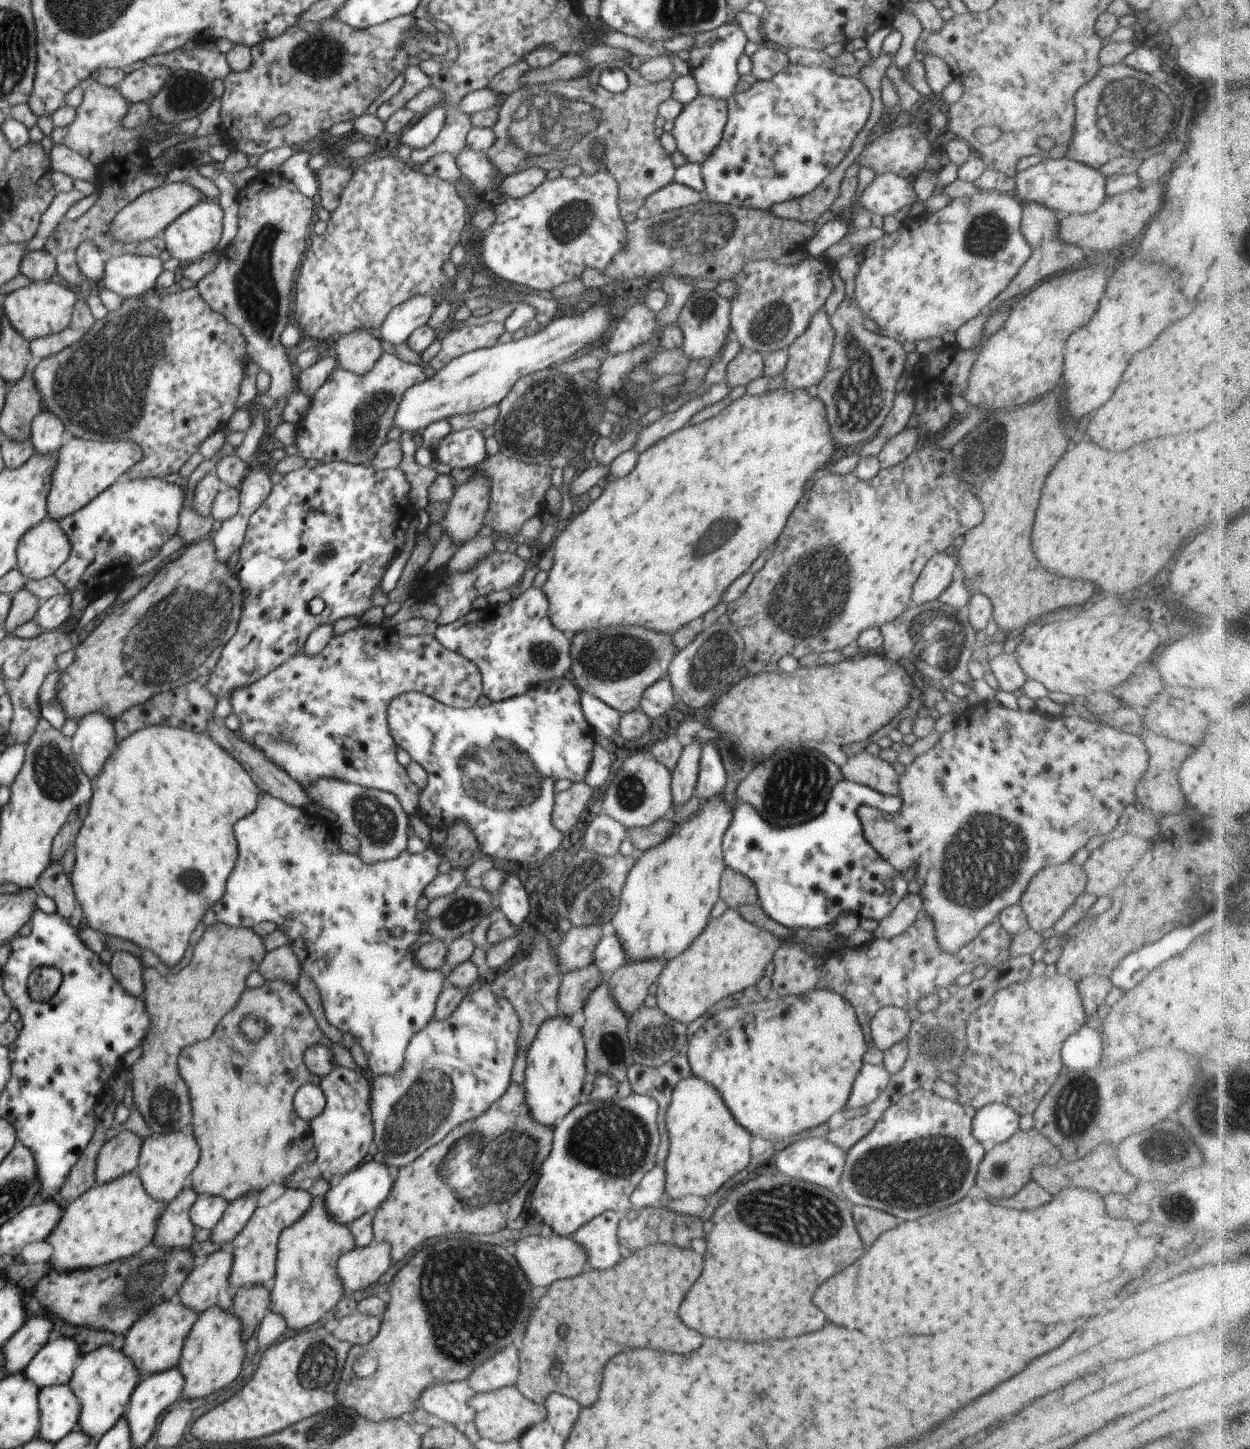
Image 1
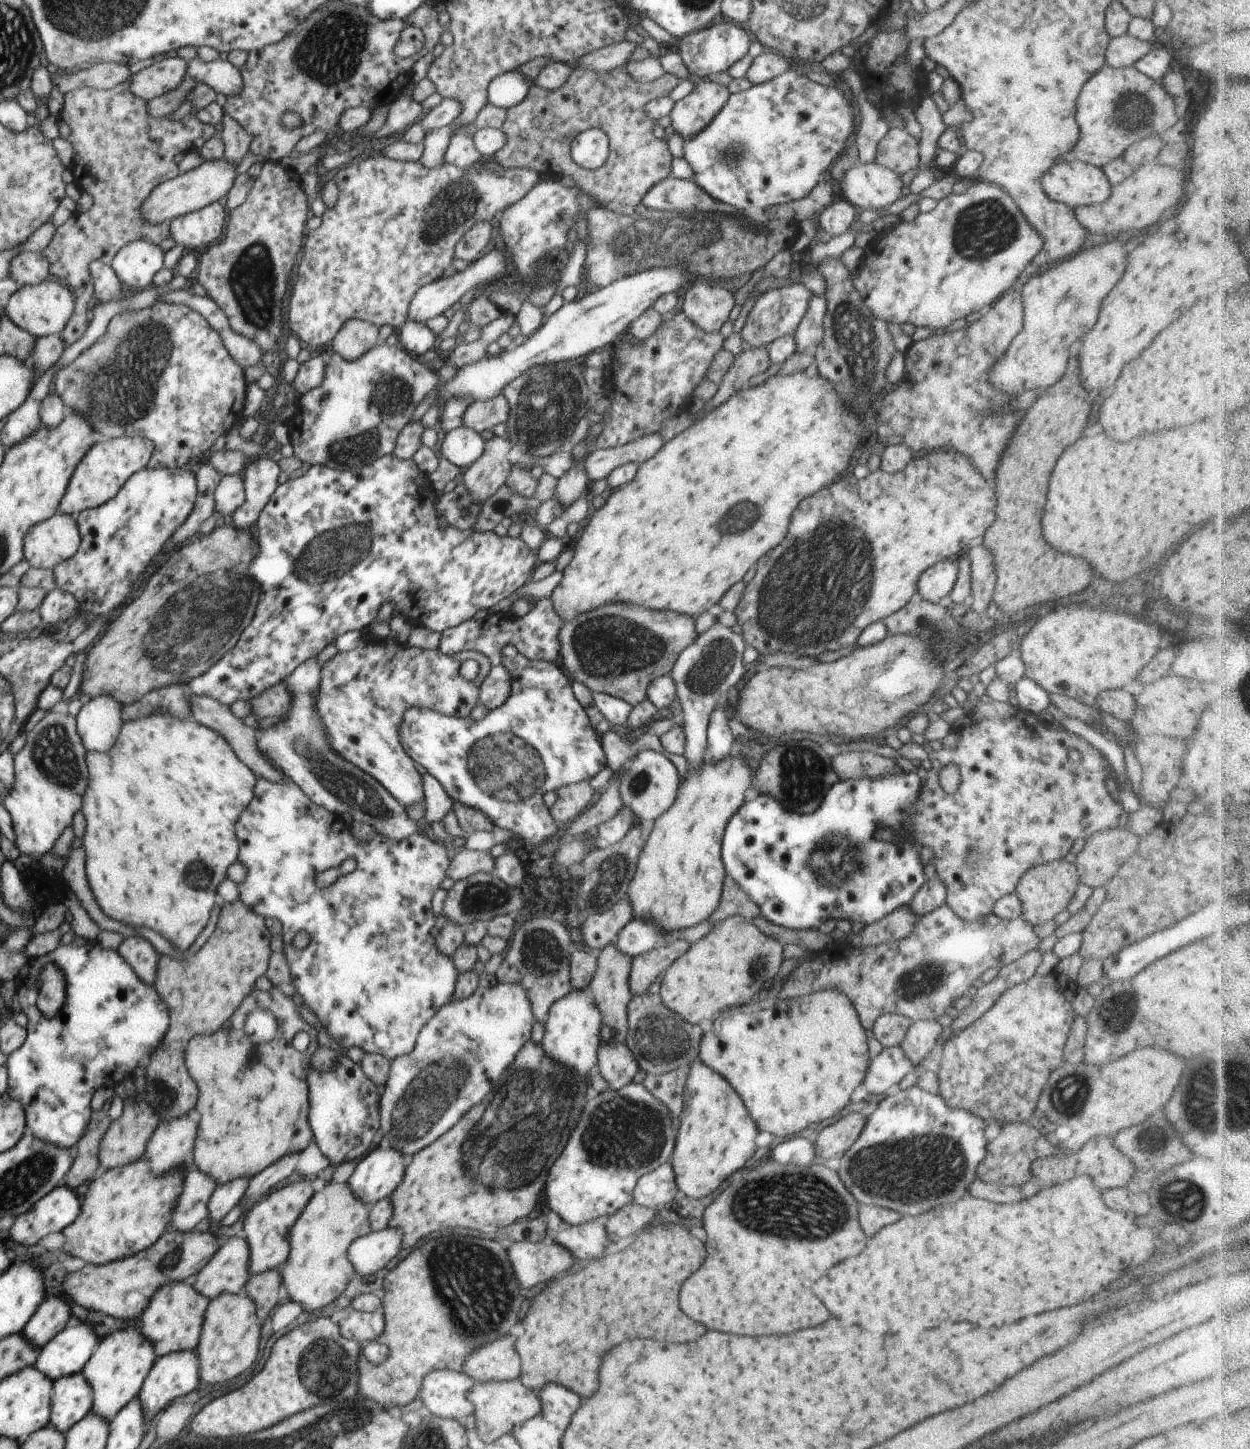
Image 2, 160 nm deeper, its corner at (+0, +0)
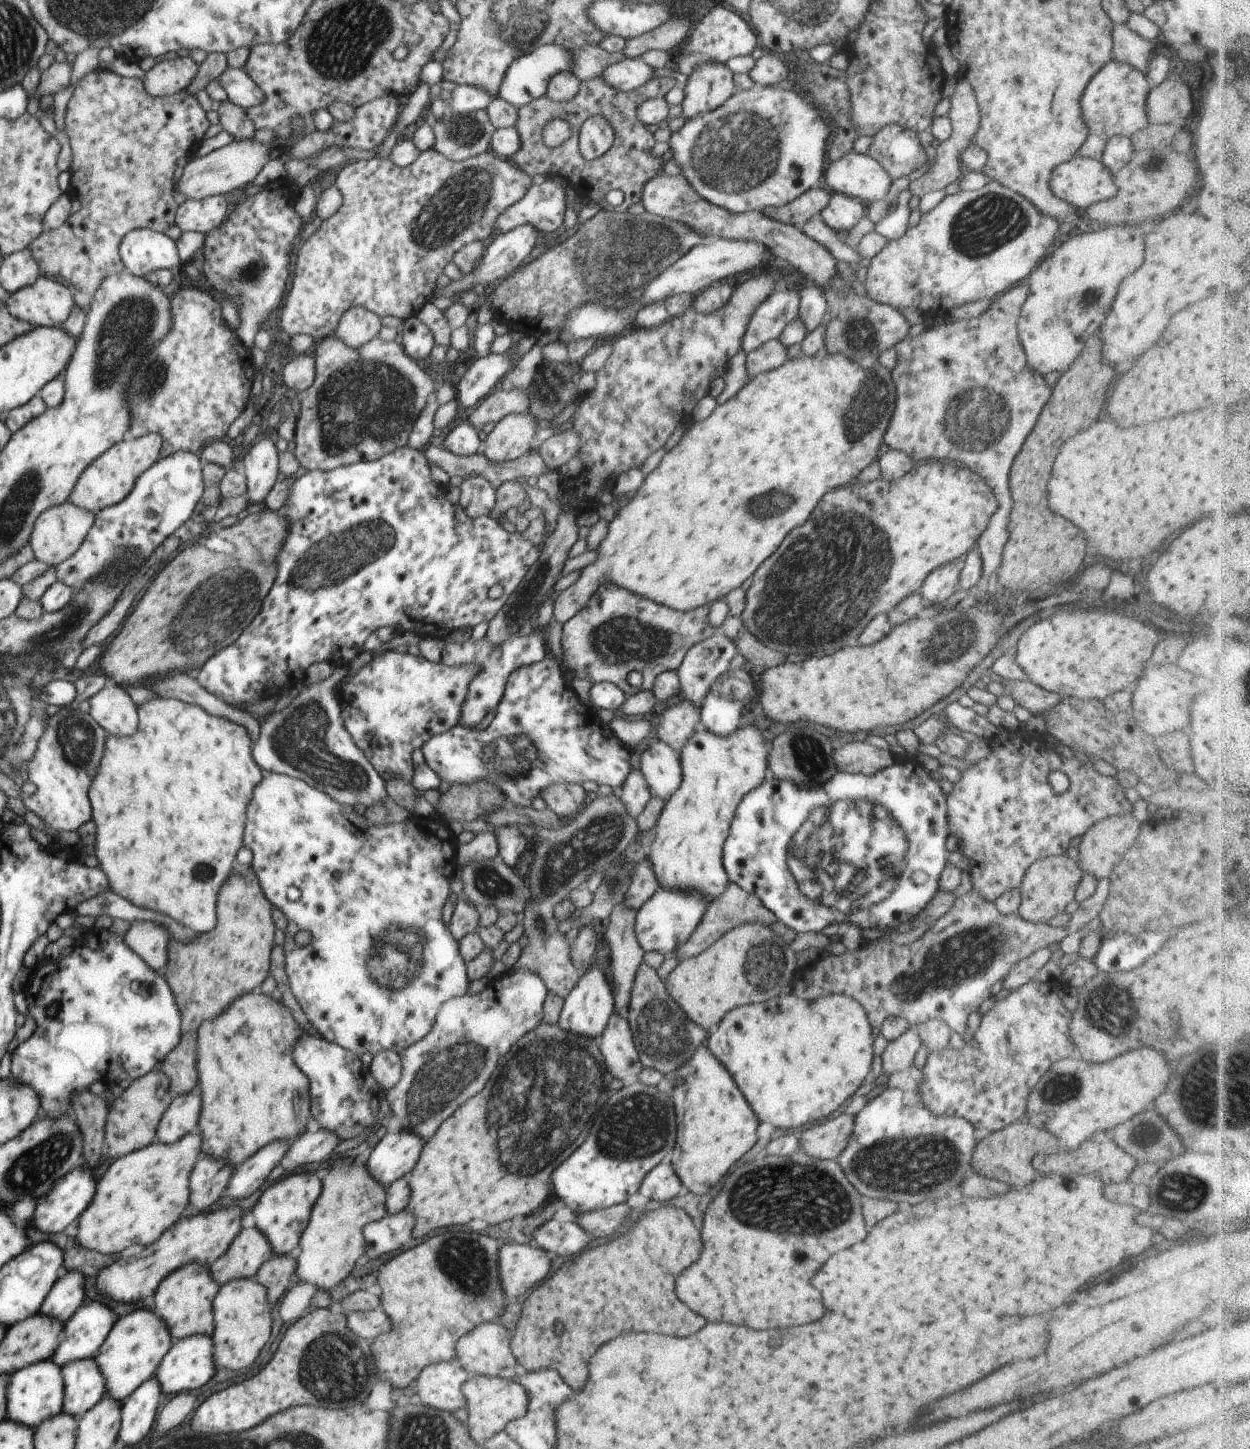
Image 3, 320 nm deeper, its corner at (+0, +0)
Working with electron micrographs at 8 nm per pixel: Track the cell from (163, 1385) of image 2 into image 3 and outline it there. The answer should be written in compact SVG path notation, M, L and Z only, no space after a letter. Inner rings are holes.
M188 1336L176 1342L168 1350L160 1365L156 1368L156 1380L160 1384L160 1392L165 1399L180 1392L188 1392L202 1388L208 1380L220 1376L214 1364L214 1346L210 1336Z

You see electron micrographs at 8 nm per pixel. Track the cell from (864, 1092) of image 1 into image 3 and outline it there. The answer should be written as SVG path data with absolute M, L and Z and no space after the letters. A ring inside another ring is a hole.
M910 1027L900 1038L889 1042L882 1054L882 1072L889 1076L908 1073L917 1053L922 1051L922 1042L916 1027Z

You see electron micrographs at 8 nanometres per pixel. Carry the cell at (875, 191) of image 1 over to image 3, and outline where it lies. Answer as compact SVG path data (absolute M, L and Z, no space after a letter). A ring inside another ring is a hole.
M854 150L832 161L823 172L823 182L828 190L847 194L866 204L882 200L892 181L875 158Z

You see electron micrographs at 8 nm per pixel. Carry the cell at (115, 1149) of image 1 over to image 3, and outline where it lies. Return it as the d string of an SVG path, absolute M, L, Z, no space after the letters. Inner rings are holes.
M155 1068L149 1074L134 1079L122 1092L121 1096L113 1101L105 1125L105 1142L108 1145L108 1157L116 1160L140 1148L146 1148L155 1141L158 1124L164 1112L174 1100L175 1095L170 1090L168 1076Z

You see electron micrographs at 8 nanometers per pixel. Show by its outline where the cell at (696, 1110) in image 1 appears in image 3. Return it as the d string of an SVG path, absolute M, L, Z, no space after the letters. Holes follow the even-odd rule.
M704 1044L698 1046L692 1059L679 1068L677 1082L677 1087L670 1092L678 1113L676 1151L670 1166L692 1194L704 1196L720 1182L722 1176L726 1178L732 1164L736 1164L756 1144L759 1122L728 1070Z

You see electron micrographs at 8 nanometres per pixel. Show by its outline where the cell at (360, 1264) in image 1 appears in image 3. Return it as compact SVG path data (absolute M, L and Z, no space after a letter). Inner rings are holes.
M405 1209L398 1214L387 1214L378 1222L370 1222L362 1232L366 1242L363 1260L375 1259L404 1248L410 1240L414 1224L414 1216Z

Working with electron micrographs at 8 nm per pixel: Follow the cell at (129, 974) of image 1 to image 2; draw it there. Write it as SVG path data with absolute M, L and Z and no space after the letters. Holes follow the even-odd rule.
M140 935L124 938L117 948L120 956L133 968L141 981L154 985L160 954L150 941Z

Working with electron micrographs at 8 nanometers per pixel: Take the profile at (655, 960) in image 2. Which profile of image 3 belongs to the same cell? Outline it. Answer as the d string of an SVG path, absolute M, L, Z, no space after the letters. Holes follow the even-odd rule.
M728 882L725 891L720 896L717 896L710 903L710 906L706 908L702 920L696 926L694 933L690 934L688 942L680 944L678 949L674 950L670 956L672 958L678 958L679 961L692 958L701 954L706 948L714 944L724 932L728 932L728 930L732 930L732 928L736 928L740 924L761 923L762 925L770 926L774 922L777 922L776 916L768 908L764 907L764 903L756 895L748 894L748 892L740 888L736 883Z

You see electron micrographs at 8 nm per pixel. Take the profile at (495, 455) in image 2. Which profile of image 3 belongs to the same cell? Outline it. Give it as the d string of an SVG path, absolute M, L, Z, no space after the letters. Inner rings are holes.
M528 411L512 413L499 420L482 443L480 451L492 462L510 462L523 456L530 449L530 441L537 431L537 420Z

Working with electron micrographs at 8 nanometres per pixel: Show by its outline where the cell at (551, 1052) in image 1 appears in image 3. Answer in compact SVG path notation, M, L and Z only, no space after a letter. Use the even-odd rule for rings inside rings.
M593 964L581 976L572 992L566 996L557 1025L560 1030L564 1030L569 1035L598 1040L603 1034L604 1028L608 1025L613 1011L614 998L612 998L611 984L606 980L606 976Z

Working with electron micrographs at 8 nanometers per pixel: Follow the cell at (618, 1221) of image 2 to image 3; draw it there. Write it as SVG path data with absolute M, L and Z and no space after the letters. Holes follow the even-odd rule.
M621 1203L596 1212L584 1212L576 1215L575 1222L586 1232L590 1232L594 1238L606 1238L606 1236L612 1236L624 1224L628 1216L628 1208L630 1208L628 1204Z

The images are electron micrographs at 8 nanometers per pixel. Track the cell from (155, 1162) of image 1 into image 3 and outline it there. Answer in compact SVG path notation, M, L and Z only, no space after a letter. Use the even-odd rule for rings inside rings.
M200 1084L194 1092L175 1096L158 1124L155 1140L162 1144L172 1144L198 1129L200 1116Z

